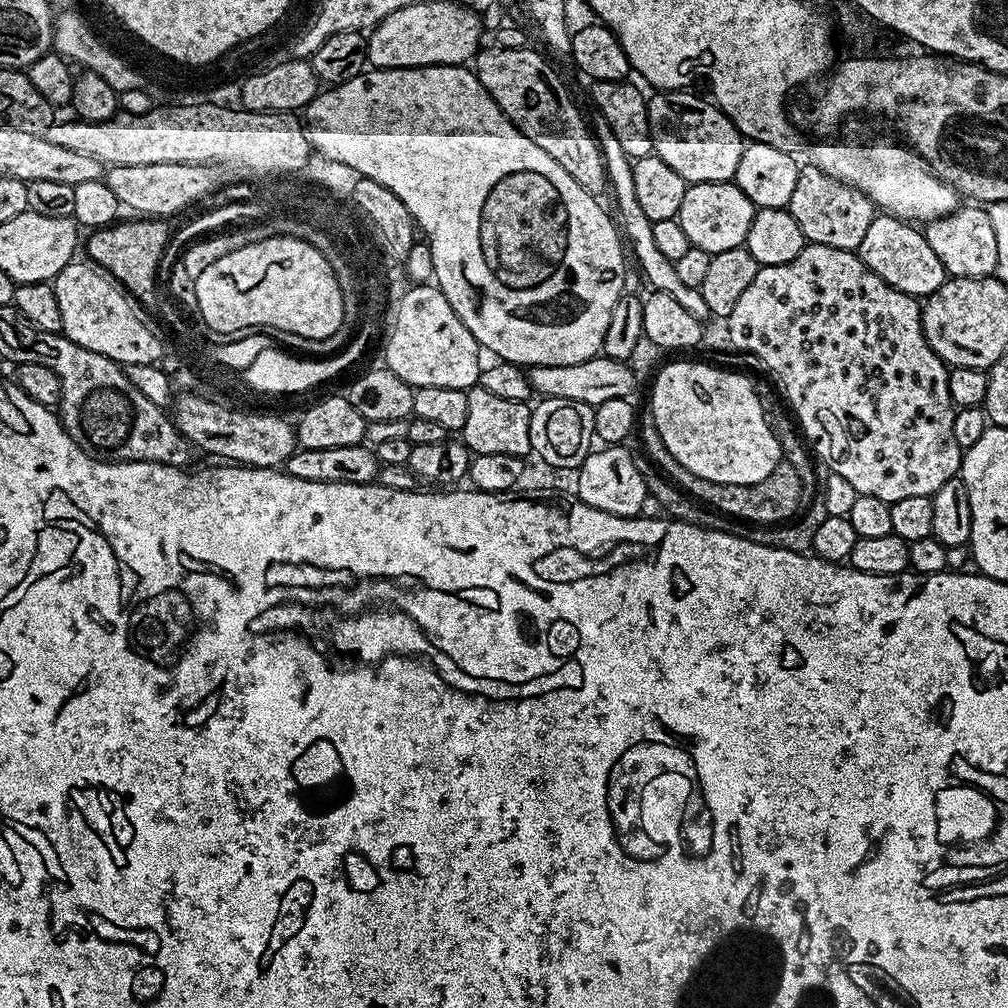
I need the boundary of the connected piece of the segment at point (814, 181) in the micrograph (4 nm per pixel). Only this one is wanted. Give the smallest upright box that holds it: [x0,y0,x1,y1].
[787,162,878,252]

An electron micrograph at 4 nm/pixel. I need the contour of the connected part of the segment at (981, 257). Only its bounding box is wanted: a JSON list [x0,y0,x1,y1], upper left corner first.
[923,206,998,278]

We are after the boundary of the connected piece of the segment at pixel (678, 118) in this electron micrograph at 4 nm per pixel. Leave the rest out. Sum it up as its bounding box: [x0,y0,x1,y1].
[648,90,746,184]

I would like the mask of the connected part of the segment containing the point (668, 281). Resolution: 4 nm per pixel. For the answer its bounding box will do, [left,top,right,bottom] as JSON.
[608,163,712,322]

